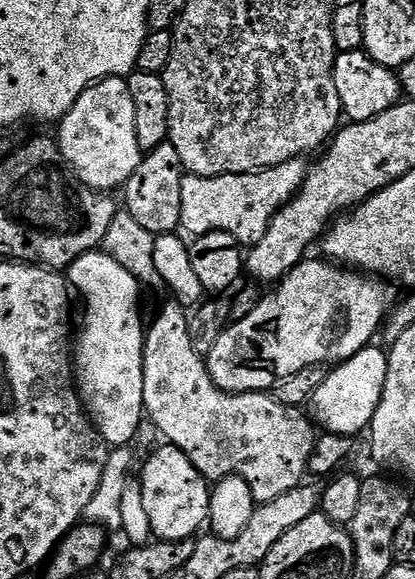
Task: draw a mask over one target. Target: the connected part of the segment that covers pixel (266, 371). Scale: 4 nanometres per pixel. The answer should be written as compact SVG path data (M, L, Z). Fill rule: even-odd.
M310 257L297 263L271 290L275 290L271 295L264 296L251 311L247 310L241 319L226 327L208 356L210 376L220 390L266 393L284 377L292 377L292 373L300 373L305 367L342 364L375 342L392 306L386 288L389 286L381 278L322 259Z

